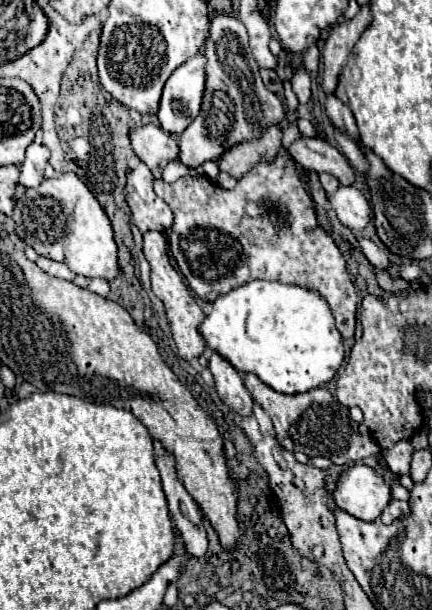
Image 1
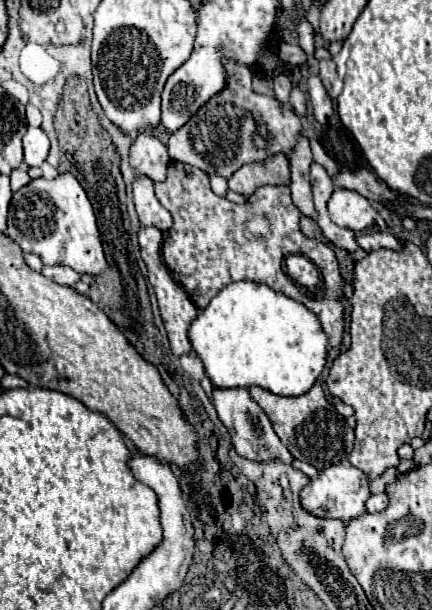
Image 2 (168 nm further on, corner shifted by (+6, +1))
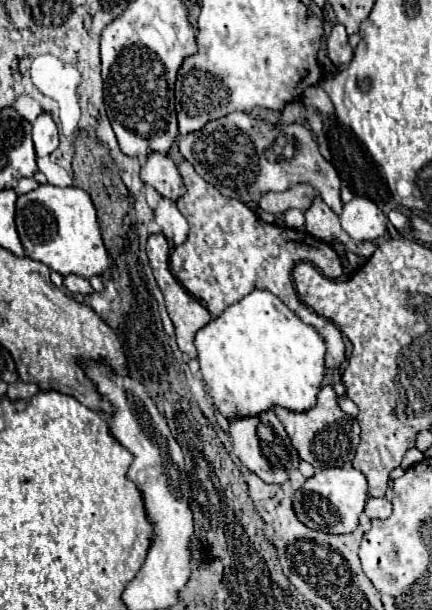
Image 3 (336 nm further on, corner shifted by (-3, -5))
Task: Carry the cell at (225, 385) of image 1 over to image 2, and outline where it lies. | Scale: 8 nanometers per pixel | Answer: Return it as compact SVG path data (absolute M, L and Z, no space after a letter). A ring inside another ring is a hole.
M216 390L212 392L212 404L218 412L218 418L222 420L222 424L230 430L232 436L232 444L236 448L236 452L248 460L272 460L278 458L286 464L292 464L292 454L288 452L288 448L280 442L280 438L274 434L272 424L268 420L268 416L264 414L264 410L250 398L248 390Z

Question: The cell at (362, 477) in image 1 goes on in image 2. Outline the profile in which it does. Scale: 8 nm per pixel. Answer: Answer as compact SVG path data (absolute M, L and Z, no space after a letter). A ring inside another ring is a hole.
M336 464L336 466L322 470L322 474L318 478L310 480L310 484L302 490L302 506L314 516L352 520L352 518L360 518L366 514L364 504L370 496L372 496L370 480L366 478L366 474L362 470L358 470L354 466Z

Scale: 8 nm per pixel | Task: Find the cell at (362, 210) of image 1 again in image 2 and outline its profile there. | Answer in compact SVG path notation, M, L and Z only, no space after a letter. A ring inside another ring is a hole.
M344 188L334 190L328 200L328 212L338 226L350 228L354 232L362 232L376 218L376 210L362 194Z

